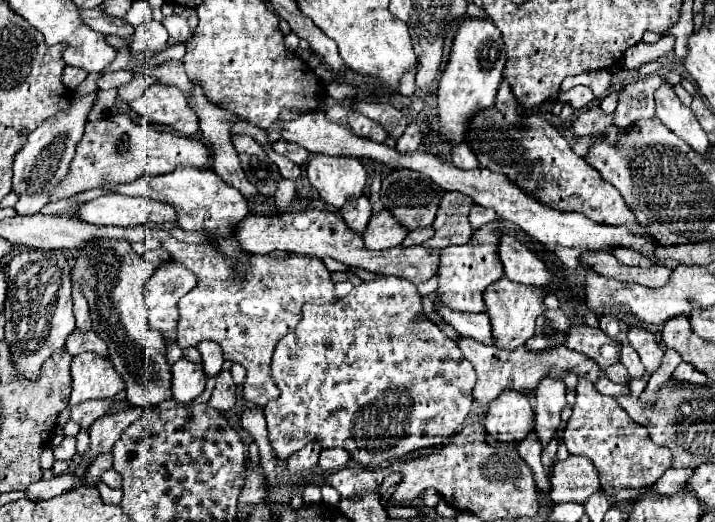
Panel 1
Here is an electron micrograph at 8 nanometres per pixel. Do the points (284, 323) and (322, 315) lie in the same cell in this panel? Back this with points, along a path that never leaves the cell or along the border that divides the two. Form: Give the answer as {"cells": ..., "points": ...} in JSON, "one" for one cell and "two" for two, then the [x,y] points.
{"cells":"two","points":[[272,361],[279,340],[293,332],[302,320],[302,307],[306,303],[314,305],[336,304],[340,299]]}

